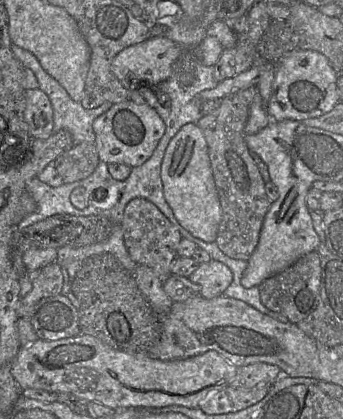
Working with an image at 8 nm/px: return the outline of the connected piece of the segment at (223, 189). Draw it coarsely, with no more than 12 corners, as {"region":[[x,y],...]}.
{"region":[[257,87],[197,122],[221,206],[216,244],[246,261],[272,204],[245,141]]}

